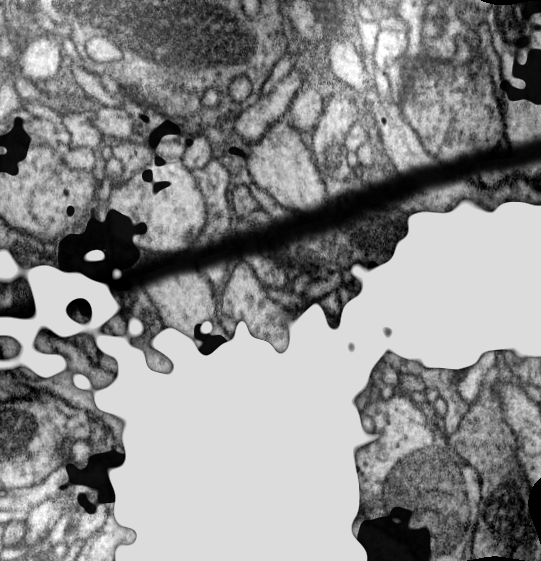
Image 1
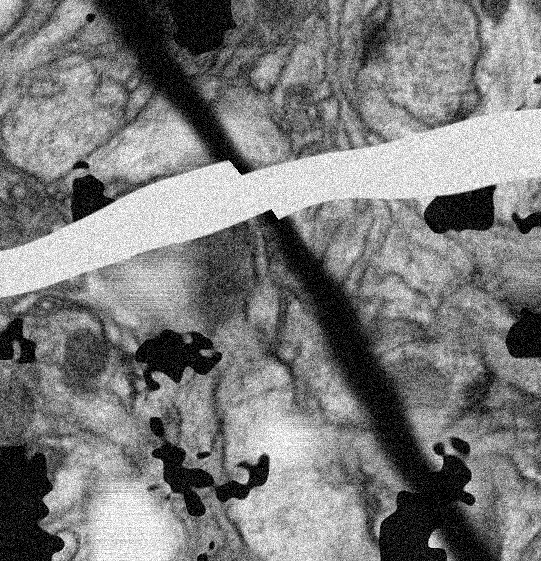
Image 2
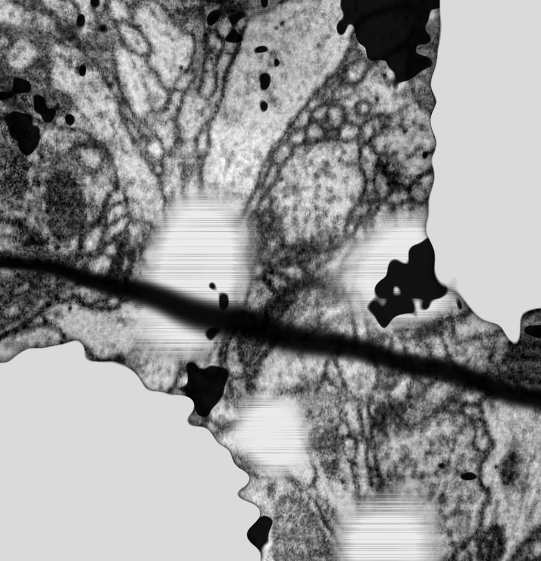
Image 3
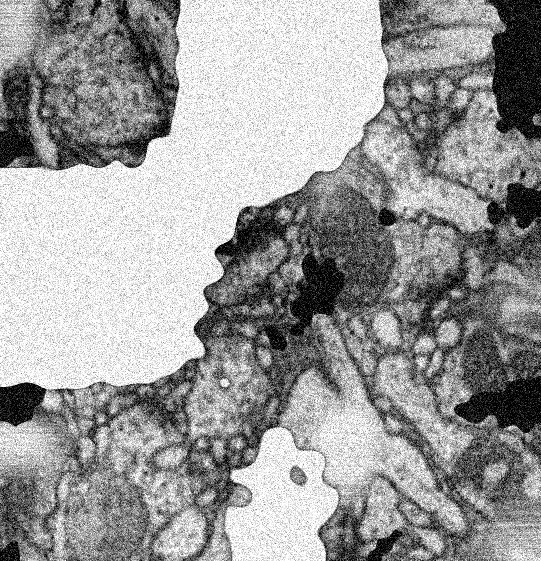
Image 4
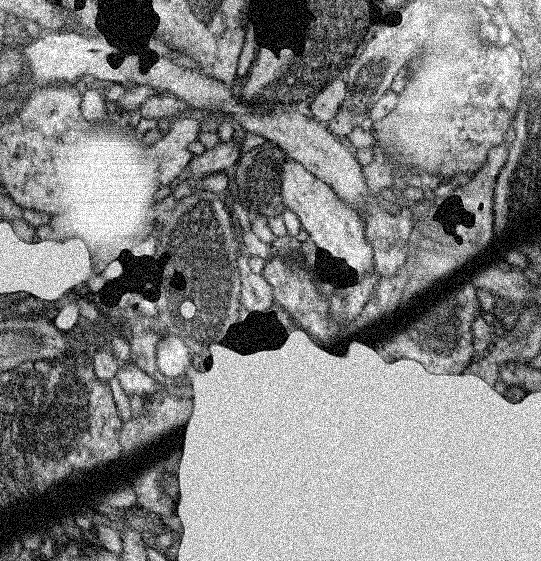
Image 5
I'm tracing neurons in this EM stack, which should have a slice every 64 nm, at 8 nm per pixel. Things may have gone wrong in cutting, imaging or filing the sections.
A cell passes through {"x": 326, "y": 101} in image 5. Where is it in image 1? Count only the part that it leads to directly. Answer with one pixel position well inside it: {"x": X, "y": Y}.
{"x": 306, "y": 105}

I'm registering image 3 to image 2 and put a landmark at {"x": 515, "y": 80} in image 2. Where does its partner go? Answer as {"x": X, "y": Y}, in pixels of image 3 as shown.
{"x": 522, "y": 463}

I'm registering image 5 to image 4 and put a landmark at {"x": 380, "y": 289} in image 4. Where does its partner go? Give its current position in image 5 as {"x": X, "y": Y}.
{"x": 172, "y": 311}

